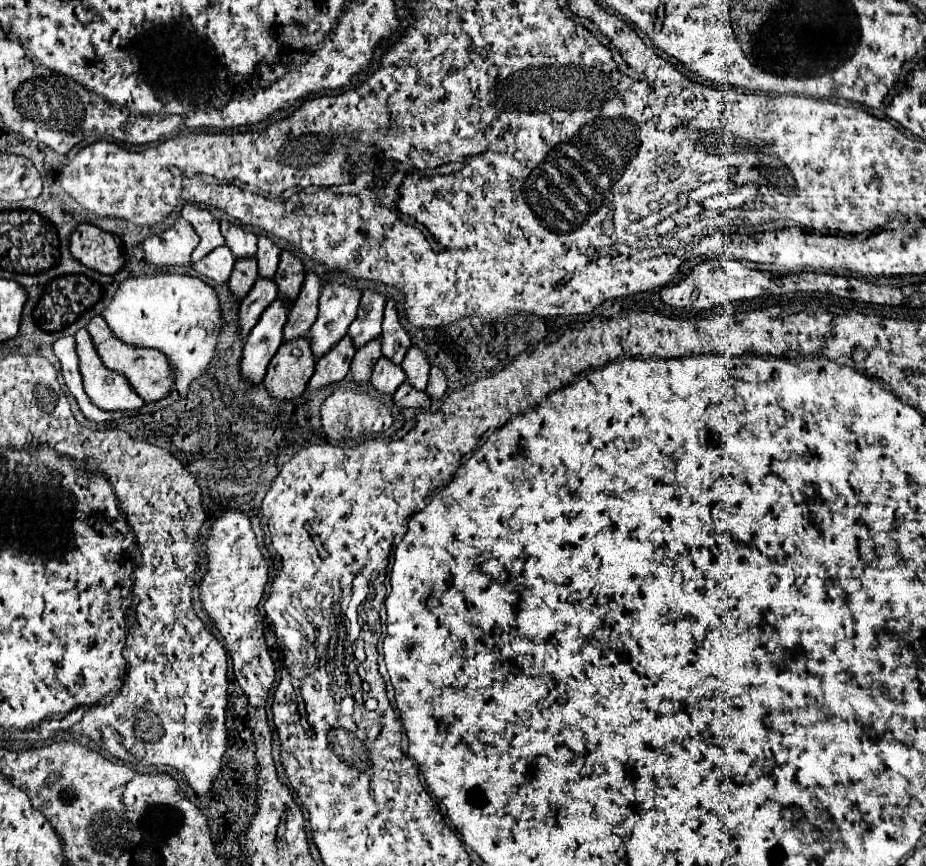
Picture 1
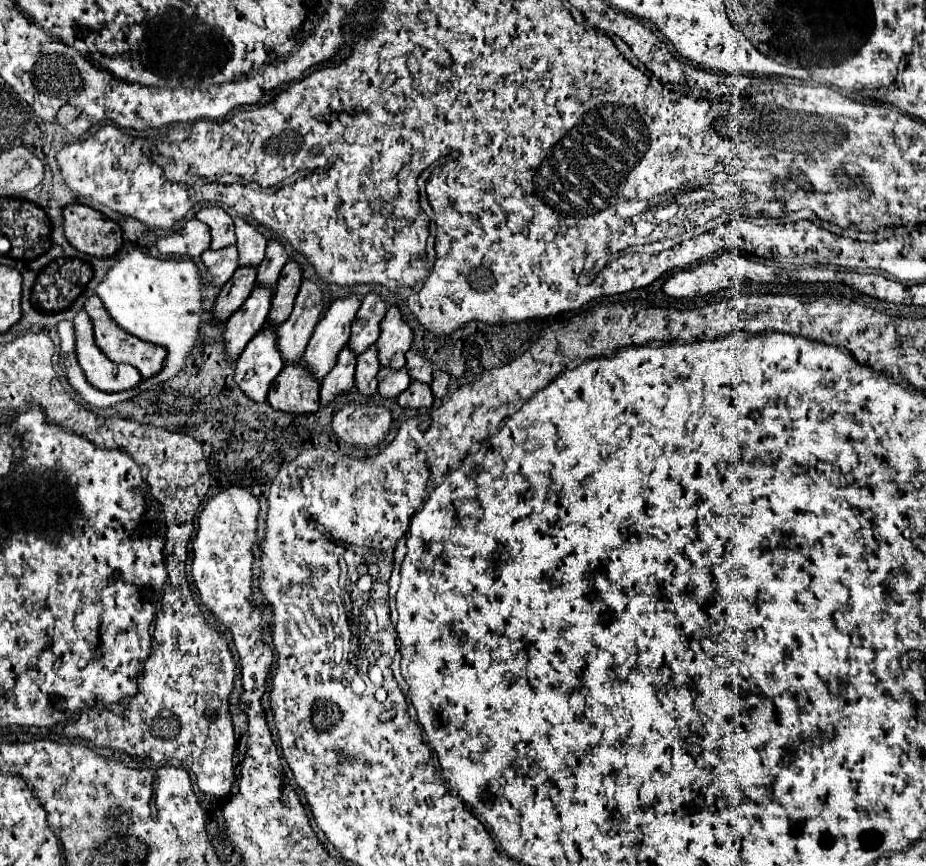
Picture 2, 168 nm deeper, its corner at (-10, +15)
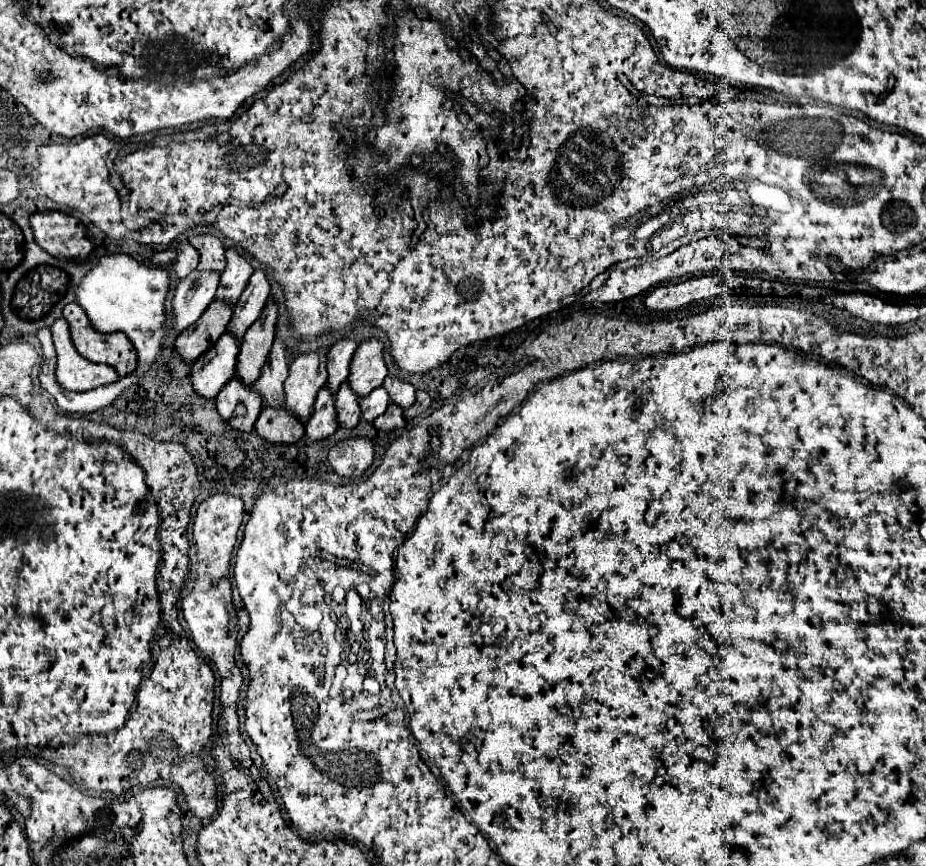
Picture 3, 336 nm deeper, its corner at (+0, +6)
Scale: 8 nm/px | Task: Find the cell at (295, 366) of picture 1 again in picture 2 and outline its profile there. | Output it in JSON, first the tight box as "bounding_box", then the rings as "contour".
{"bounding_box":[268,363,320,413],"contour":[[[286,363],[278,377],[272,381],[268,391],[268,403],[276,409],[284,409],[288,413],[314,413],[320,407],[320,381],[308,373],[304,363]]]}

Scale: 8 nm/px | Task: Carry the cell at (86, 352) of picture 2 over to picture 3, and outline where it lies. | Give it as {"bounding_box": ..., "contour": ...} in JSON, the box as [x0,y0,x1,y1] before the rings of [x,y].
{"bounding_box":[52,318,120,392],"contour":[[[58,318],[52,326],[52,338],[58,354],[56,362],[56,380],[62,388],[84,392],[94,390],[102,384],[116,382],[120,376],[108,364],[94,364],[82,358],[70,340],[70,330],[64,318]]]}

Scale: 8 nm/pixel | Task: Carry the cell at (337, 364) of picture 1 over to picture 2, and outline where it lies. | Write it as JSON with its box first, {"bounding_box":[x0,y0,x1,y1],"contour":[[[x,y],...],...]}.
{"bounding_box":[320,347,356,403],"contour":[[[344,347],[340,351],[332,371],[322,379],[320,403],[330,403],[330,401],[334,401],[336,395],[352,389],[354,369],[356,369],[356,353],[350,347]]]}

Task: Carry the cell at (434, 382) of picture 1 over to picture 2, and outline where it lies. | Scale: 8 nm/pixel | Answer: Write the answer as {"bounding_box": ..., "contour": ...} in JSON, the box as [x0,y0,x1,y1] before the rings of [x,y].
{"bounding_box":[430,371,448,399],"contour":[[[434,371],[434,381],[430,383],[430,387],[432,387],[432,393],[434,393],[434,397],[436,399],[440,399],[440,397],[444,397],[446,395],[446,391],[448,391],[448,373],[446,371]]]}

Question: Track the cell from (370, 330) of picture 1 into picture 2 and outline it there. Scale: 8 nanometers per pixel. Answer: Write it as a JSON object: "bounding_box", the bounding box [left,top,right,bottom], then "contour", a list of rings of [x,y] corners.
{"bounding_box":[348,291,388,355],"contour":[[[370,291],[364,297],[362,307],[352,323],[352,335],[348,341],[352,351],[356,351],[356,355],[364,353],[364,349],[376,343],[376,339],[380,337],[380,321],[384,319],[386,311],[388,305],[376,291]]]}

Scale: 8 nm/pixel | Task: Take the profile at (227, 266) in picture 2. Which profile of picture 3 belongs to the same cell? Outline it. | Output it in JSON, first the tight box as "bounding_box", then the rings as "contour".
{"bounding_box":[172,270,220,332],"contour":[[[194,270],[188,278],[178,282],[172,298],[176,332],[186,330],[202,316],[202,312],[214,300],[218,282],[220,282],[218,272],[200,272],[200,270]]]}

